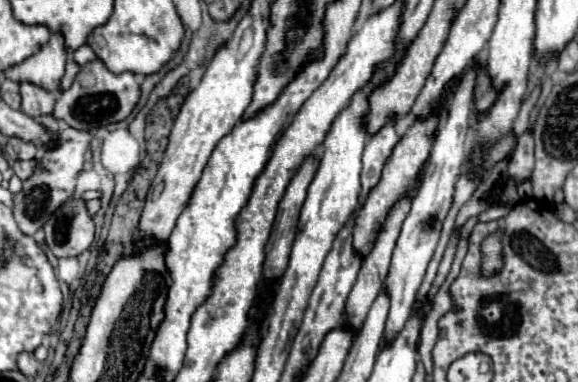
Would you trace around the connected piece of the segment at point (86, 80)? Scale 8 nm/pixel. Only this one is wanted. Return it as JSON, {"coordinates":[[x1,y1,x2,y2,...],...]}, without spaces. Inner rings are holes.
{"coordinates":[[94,59,92,63,84,65,82,71,76,75,70,89,62,91,60,99,54,107,54,117,64,119,70,127,80,131,94,131,98,127,106,127,110,123,118,123,126,119,134,105,140,99,140,85,134,73,120,73,114,75,102,59]]}

